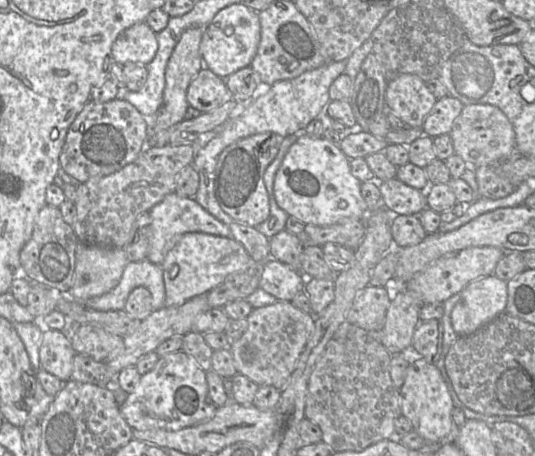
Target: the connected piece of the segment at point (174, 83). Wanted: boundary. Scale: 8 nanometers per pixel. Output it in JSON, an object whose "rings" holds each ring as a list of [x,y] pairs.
{"rings":[[[188,28],[182,33],[174,47],[165,69],[163,101],[154,115],[143,116],[148,125],[148,139],[149,136],[166,130],[185,119],[185,113],[189,106],[186,97],[188,86],[204,66],[200,54],[202,34],[203,28]]]}

